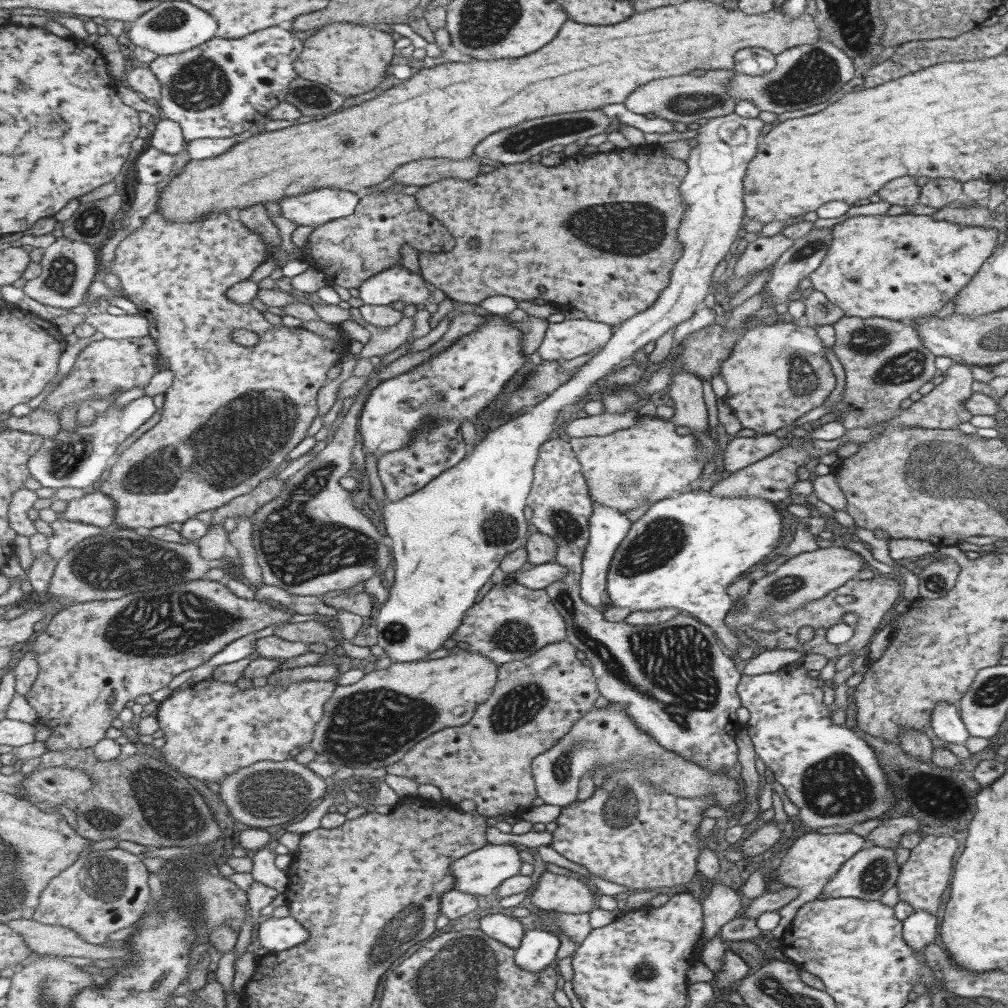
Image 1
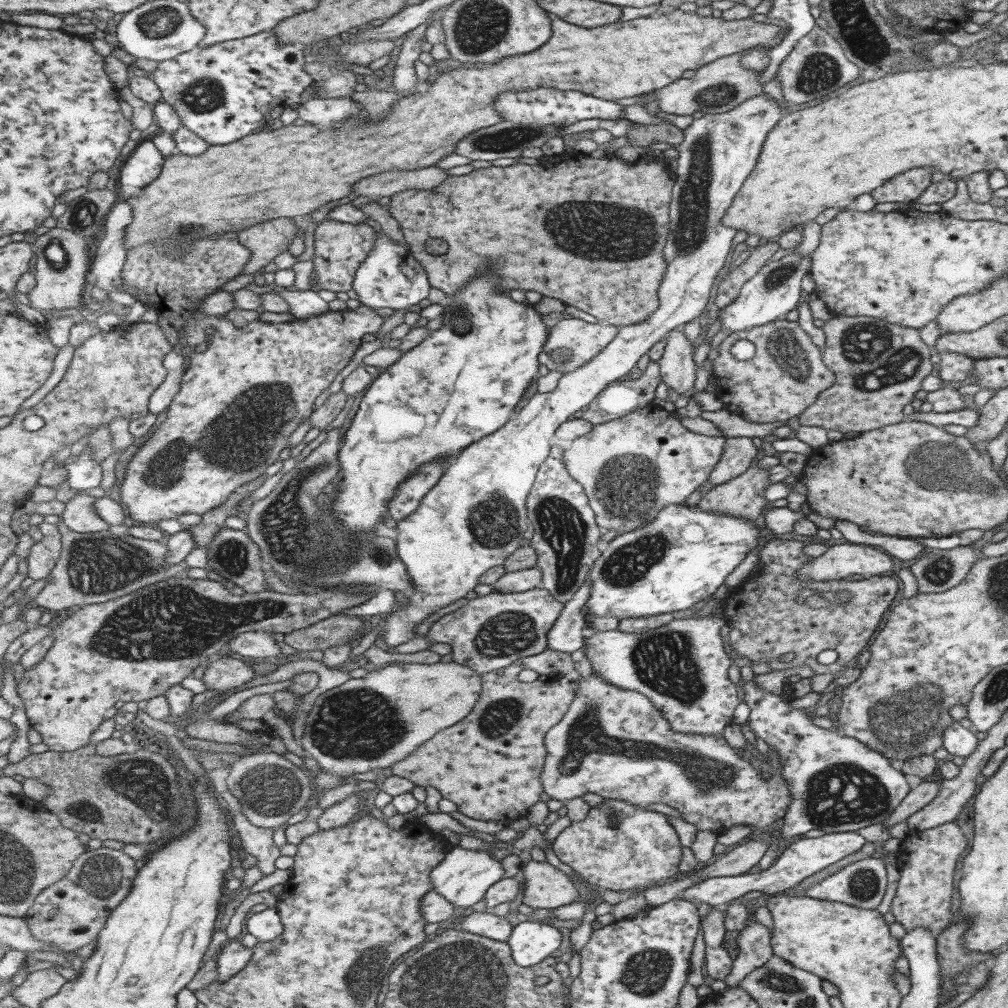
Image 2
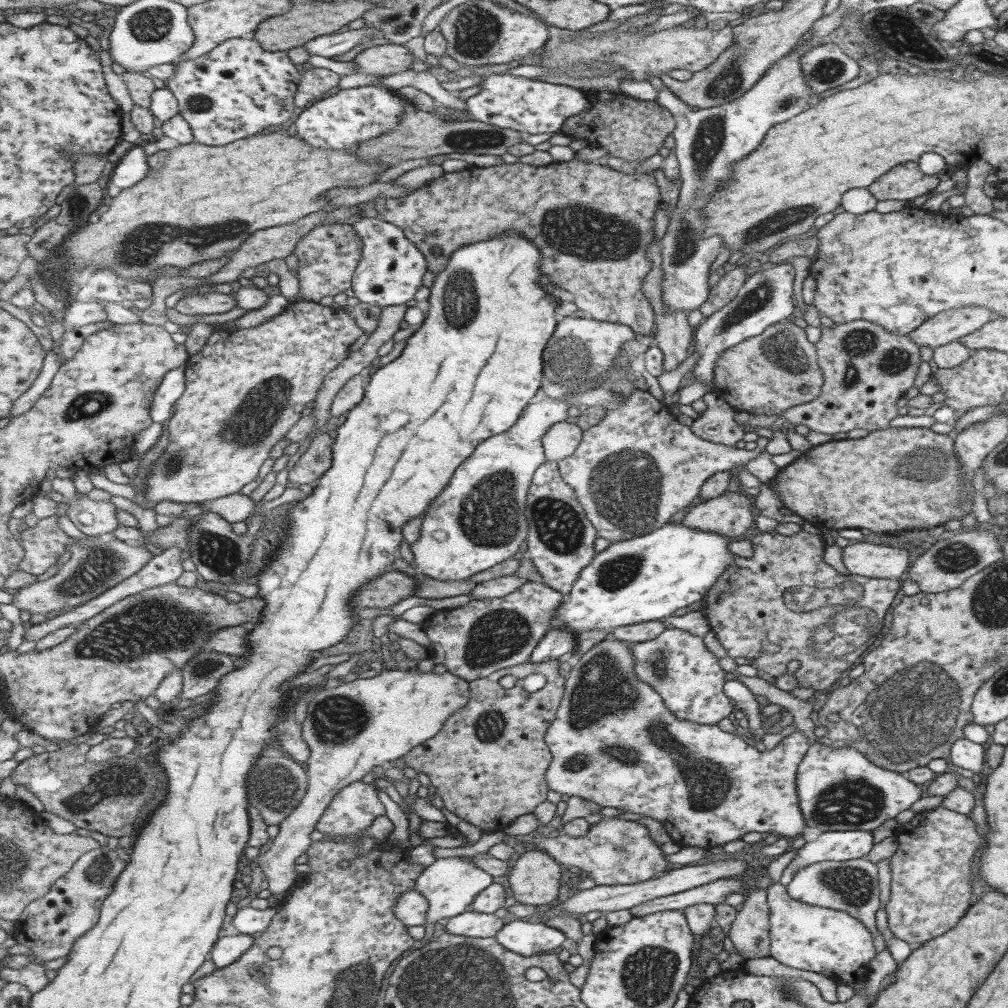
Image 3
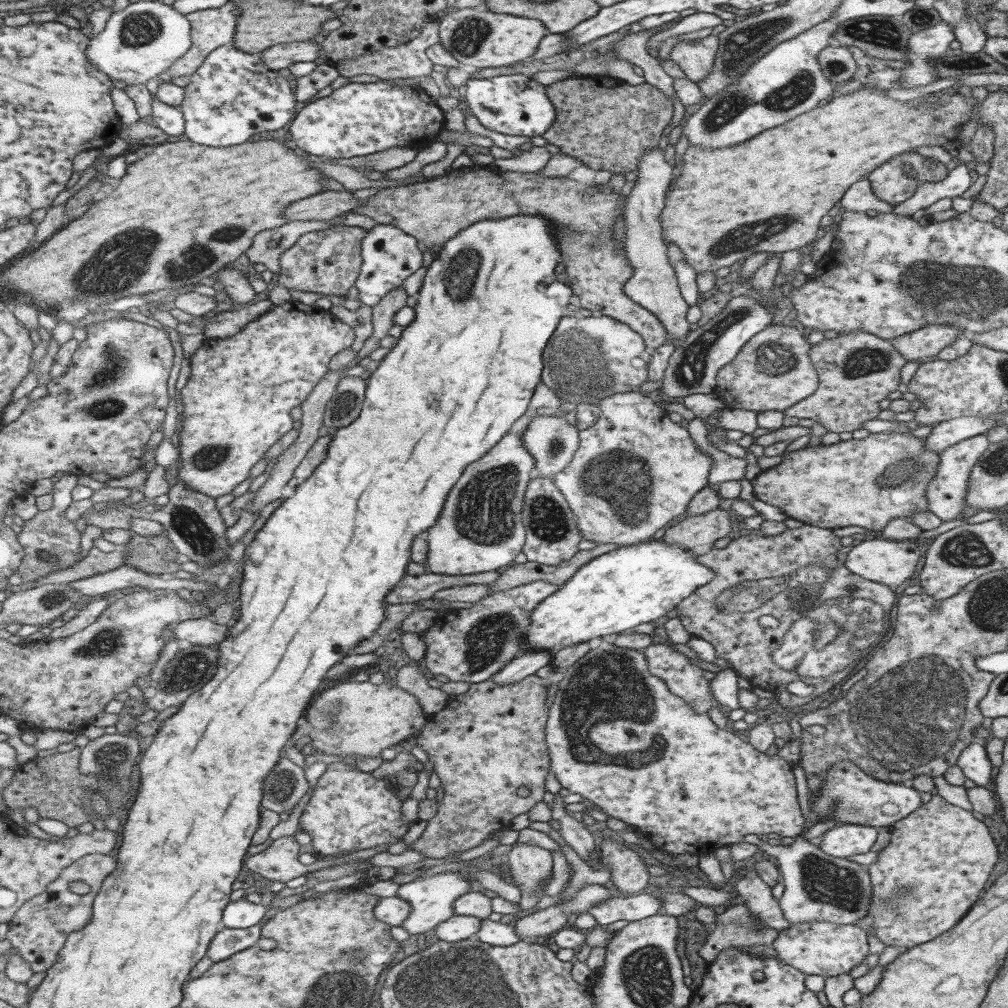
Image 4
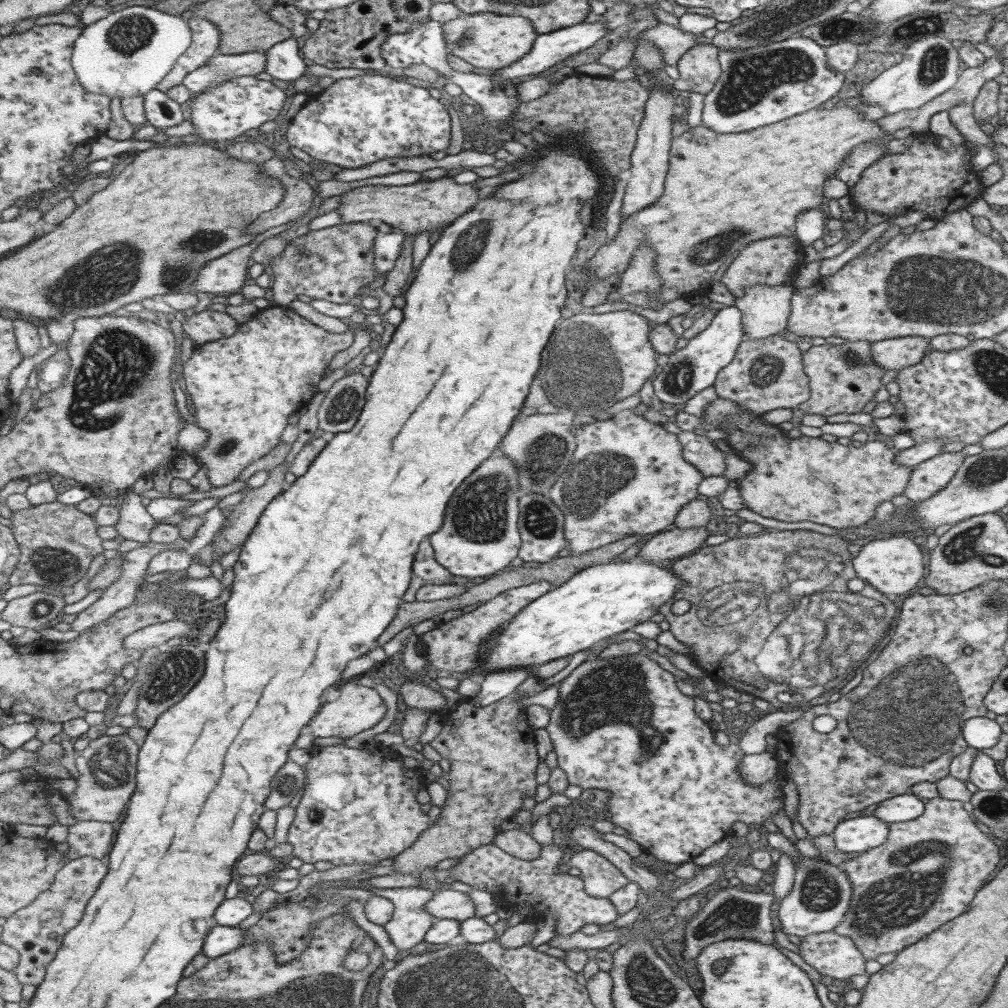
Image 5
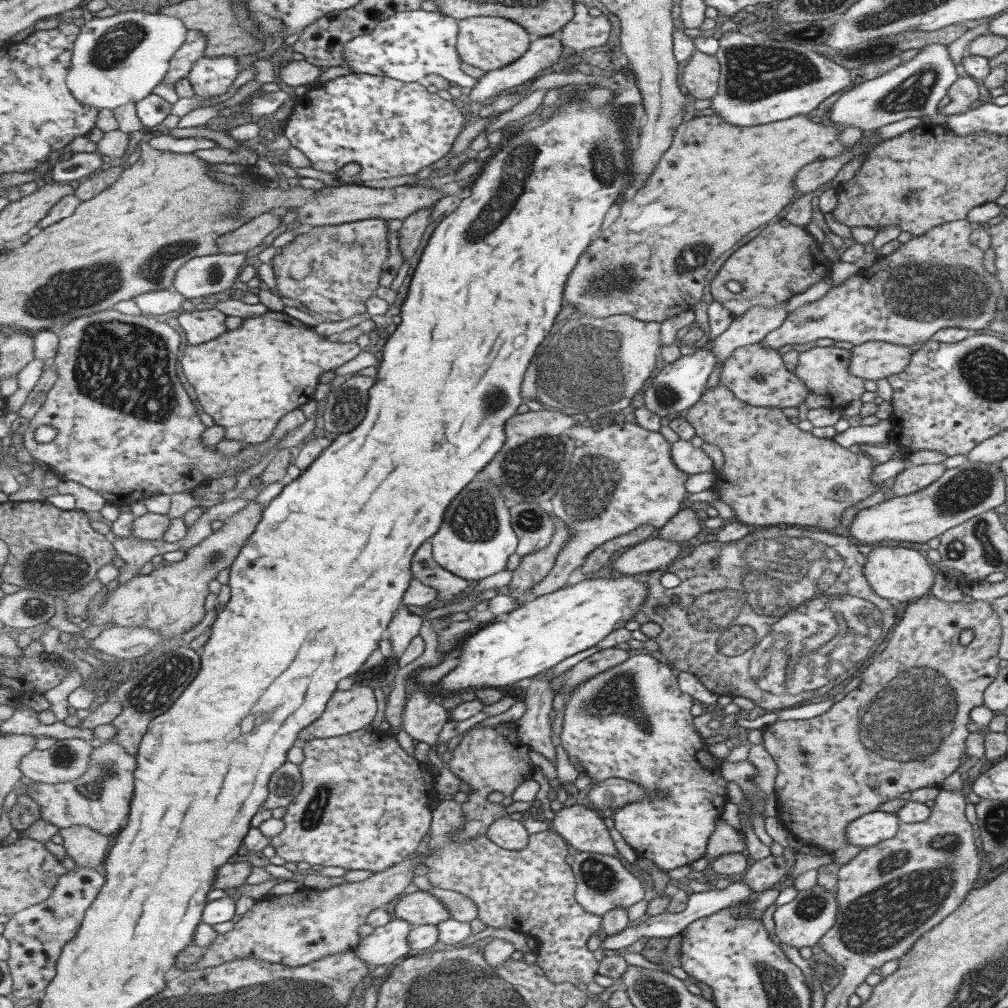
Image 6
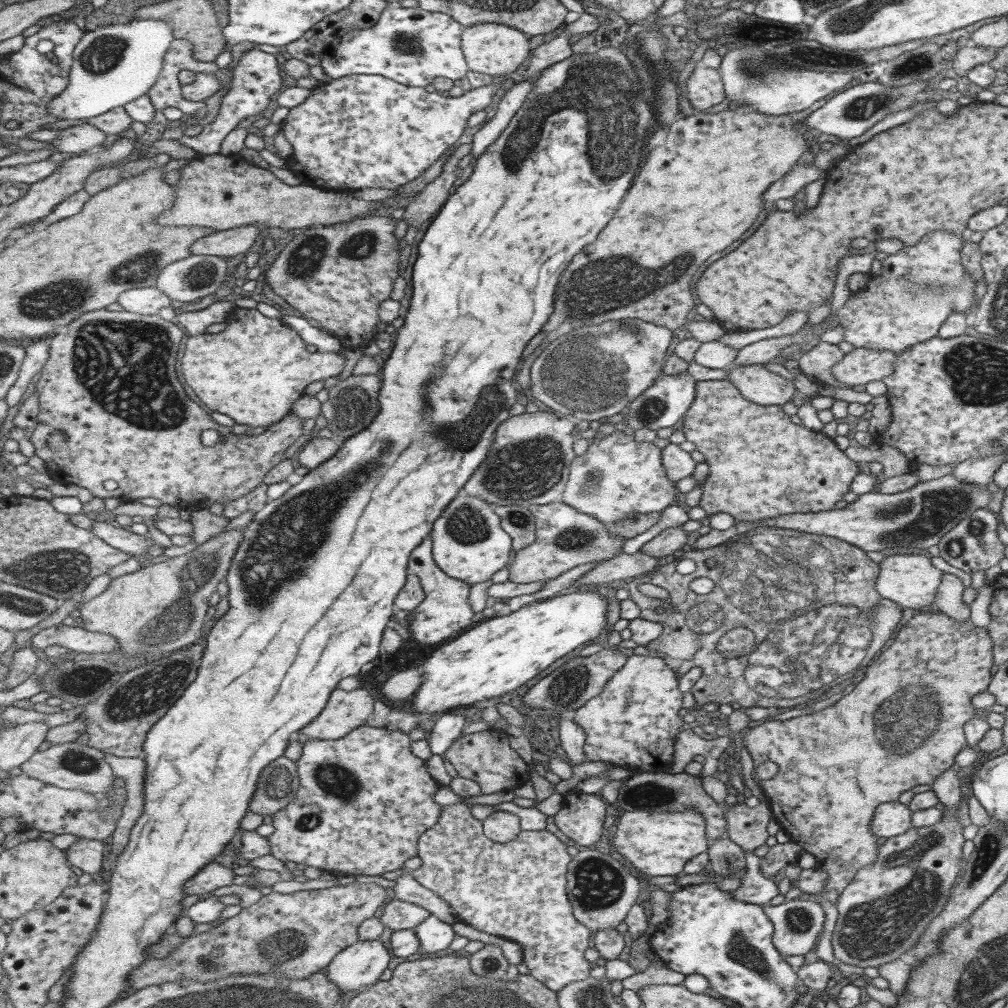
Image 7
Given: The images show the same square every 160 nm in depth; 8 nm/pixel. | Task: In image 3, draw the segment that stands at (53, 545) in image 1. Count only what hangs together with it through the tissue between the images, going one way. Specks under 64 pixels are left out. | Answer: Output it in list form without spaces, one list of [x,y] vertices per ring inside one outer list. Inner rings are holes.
[[[74,479],[52,480],[53,489],[64,496],[67,503],[66,515],[82,533],[88,536],[111,535],[120,527],[117,508],[109,501],[95,502],[78,492]]]

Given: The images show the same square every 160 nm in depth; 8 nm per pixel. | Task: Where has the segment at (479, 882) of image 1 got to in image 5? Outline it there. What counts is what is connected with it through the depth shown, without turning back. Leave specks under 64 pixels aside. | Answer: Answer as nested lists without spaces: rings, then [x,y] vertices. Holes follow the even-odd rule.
[[[363,887],[373,896],[383,896],[395,904],[395,916],[391,922],[384,925],[392,944],[399,951],[408,951],[426,940],[426,934],[437,922],[437,917],[427,913],[425,904],[439,891],[425,888],[387,888],[375,890],[373,887]]]

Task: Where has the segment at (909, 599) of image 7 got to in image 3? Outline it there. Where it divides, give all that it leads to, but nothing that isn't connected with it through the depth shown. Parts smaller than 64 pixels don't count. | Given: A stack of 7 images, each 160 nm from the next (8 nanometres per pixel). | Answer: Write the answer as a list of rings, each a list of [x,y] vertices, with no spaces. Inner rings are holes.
[[[867,539],[851,545],[842,543],[841,560],[854,575],[901,580],[909,566],[909,552],[894,544]]]

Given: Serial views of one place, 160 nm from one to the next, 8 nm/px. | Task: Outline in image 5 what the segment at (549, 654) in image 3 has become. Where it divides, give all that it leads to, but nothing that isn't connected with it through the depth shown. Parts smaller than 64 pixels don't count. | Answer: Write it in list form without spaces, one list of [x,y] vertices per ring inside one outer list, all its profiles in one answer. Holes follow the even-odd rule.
[[[509,668],[488,673],[483,681],[481,692],[474,697],[479,706],[493,704],[516,690],[516,686],[533,672],[531,668]]]

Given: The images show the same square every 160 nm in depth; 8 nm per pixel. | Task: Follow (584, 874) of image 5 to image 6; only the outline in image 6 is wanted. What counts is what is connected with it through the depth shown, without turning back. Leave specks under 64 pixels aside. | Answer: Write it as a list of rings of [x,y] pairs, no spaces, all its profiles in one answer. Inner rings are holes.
[[[579,851],[574,857],[575,860],[571,865],[571,870],[575,875],[575,902],[589,915],[602,917],[609,910],[627,909],[643,899],[645,891],[641,887],[641,882],[625,870],[621,862],[614,856]]]

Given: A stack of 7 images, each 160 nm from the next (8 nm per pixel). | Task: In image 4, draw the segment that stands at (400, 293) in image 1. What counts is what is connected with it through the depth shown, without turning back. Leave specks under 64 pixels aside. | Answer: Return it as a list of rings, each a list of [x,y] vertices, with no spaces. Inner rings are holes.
[[[375,224],[368,230],[363,239],[362,246],[363,264],[359,272],[359,280],[355,284],[358,290],[358,300],[364,305],[375,306],[381,302],[391,291],[423,266],[423,250],[418,245],[417,237],[403,232],[392,224]]]

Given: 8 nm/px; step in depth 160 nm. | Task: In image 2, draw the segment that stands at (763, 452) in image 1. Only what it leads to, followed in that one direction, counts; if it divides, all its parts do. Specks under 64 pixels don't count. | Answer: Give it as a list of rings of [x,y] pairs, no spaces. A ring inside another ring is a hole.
[[[726,438],[721,453],[719,462],[708,476],[711,486],[723,484],[745,472],[758,460],[755,454],[759,454],[760,450],[753,446],[752,438]]]

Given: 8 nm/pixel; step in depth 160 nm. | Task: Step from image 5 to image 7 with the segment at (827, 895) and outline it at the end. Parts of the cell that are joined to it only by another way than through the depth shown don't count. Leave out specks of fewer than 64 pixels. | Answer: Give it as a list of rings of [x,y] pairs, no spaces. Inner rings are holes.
[[[792,899],[778,906],[762,907],[772,926],[772,943],[780,956],[803,956],[817,945],[819,932],[823,930],[824,913],[818,904],[811,901]]]

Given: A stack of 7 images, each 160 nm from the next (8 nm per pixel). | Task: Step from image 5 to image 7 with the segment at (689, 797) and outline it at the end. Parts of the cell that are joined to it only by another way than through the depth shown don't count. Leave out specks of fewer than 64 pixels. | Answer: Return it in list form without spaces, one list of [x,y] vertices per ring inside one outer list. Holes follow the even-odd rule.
[[[657,655],[629,656],[623,666],[605,682],[604,689],[583,706],[576,708],[573,722],[585,733],[582,751],[591,762],[610,762],[631,772],[660,772],[672,764],[674,738],[683,724],[677,712],[681,710],[683,695],[677,689],[678,677],[662,657]],[[694,808],[662,814],[645,813],[642,810],[624,811],[617,820],[616,831],[611,838],[615,853],[648,878],[680,875],[685,862],[706,852],[709,843],[703,817]]]

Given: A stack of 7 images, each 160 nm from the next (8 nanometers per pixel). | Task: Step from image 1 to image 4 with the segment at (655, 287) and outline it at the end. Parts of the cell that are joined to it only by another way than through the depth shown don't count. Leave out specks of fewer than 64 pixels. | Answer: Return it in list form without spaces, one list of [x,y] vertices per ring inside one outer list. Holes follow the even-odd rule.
[[[472,165],[467,170],[448,171],[437,179],[379,189],[353,211],[369,216],[377,224],[392,224],[417,237],[421,250],[430,248],[435,256],[448,240],[476,222],[525,214],[547,216],[555,224],[555,232],[559,232],[560,262],[565,266],[567,280],[583,278],[593,282],[593,286],[583,286],[589,296],[583,296],[580,307],[589,309],[593,315],[610,316],[623,322],[642,336],[650,351],[670,341],[657,317],[629,300],[622,291],[632,268],[624,256],[623,245],[613,248],[612,227],[607,228],[618,214],[622,218],[626,197],[619,204],[619,192],[611,193],[608,183],[590,187],[565,176],[547,178],[538,172],[503,172],[492,165],[484,168]],[[619,206],[623,207],[621,211]]]

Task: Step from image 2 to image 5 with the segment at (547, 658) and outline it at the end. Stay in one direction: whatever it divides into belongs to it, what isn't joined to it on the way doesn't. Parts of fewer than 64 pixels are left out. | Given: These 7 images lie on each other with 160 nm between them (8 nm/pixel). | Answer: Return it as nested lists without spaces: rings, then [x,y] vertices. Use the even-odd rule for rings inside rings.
[[[516,690],[487,706],[476,704],[474,697],[464,698],[451,714],[451,719],[445,720],[440,733],[429,743],[451,766],[447,776],[447,802],[436,822],[420,836],[419,841],[396,857],[394,873],[421,875],[421,872],[435,867],[438,862],[467,856],[483,845],[495,844],[497,826],[509,818],[513,810],[522,808],[523,797],[535,792],[537,754],[533,744],[533,728],[525,724],[525,714],[517,702]]]

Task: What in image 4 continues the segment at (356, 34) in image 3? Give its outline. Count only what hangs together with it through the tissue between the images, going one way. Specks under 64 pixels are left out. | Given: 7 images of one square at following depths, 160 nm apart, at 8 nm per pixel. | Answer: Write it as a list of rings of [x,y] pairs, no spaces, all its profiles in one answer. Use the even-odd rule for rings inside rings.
[[[312,40],[278,44],[260,53],[262,62],[271,70],[288,68],[296,62],[313,62],[320,55],[320,44]]]

